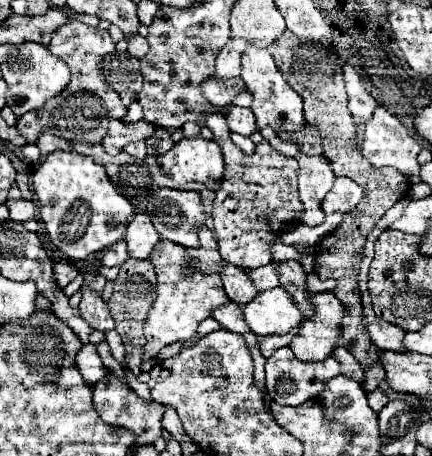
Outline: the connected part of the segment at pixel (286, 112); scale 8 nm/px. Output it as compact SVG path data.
M247 43L245 55L243 55L243 69L241 69L241 79L245 81L247 89L253 93L255 101L251 105L251 111L257 117L257 127L289 127L293 125L293 131L297 131L299 127L303 127L305 119L303 119L303 101L301 95L297 95L297 91L293 91L287 81L283 79L281 71L277 69L273 57L269 55L267 49L259 49L251 43Z

